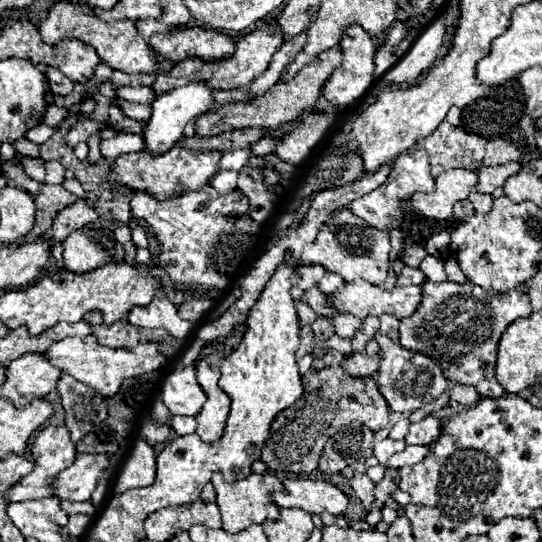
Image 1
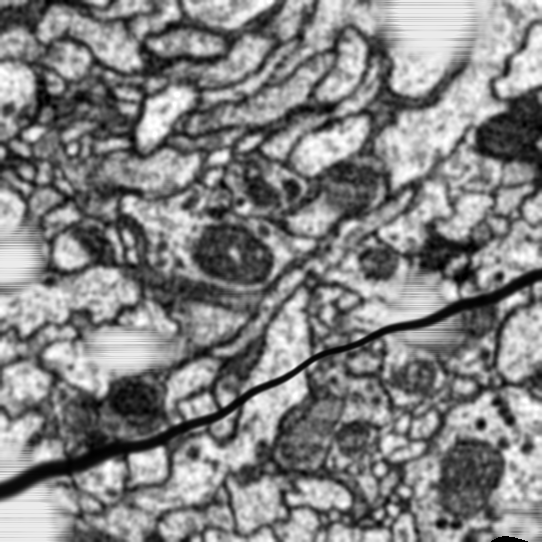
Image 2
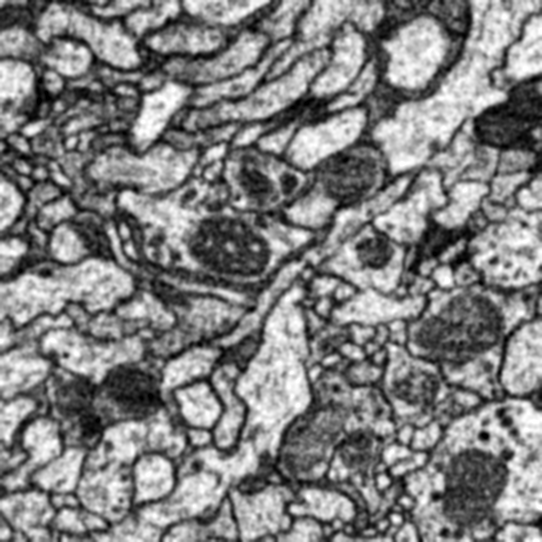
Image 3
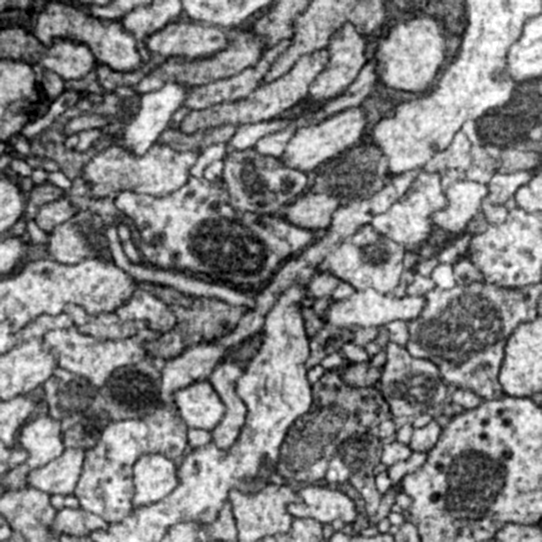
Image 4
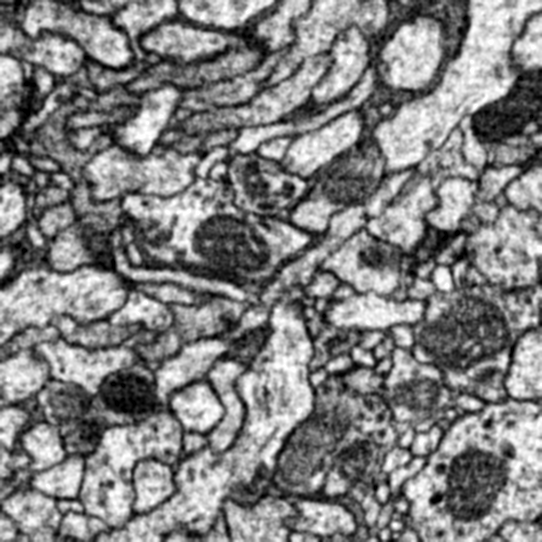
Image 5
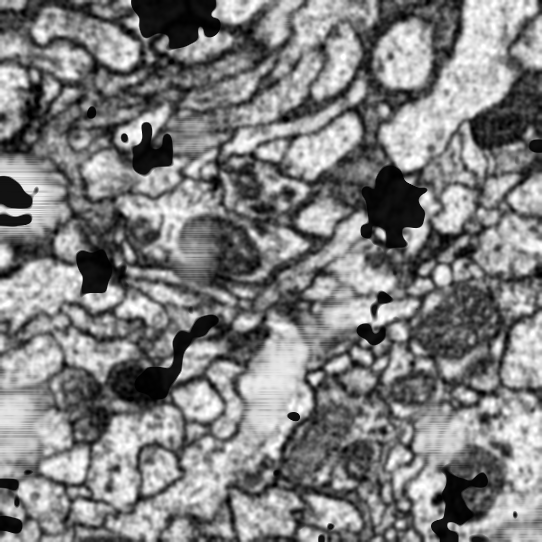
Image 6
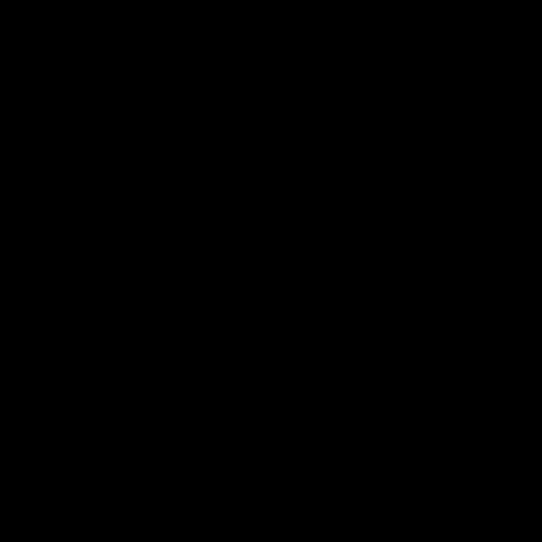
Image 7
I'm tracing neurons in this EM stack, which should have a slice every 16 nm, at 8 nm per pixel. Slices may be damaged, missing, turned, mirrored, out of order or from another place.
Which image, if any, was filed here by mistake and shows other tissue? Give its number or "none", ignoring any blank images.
none

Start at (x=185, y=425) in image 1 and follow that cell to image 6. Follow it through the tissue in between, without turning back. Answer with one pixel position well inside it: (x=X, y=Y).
(x=194, y=429)

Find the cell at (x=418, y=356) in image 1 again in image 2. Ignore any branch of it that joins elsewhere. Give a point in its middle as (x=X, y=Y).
(x=410, y=374)

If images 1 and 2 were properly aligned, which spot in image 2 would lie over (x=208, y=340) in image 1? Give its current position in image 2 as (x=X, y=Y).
(x=224, y=359)

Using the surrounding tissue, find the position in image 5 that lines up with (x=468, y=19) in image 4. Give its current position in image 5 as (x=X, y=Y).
(x=471, y=15)

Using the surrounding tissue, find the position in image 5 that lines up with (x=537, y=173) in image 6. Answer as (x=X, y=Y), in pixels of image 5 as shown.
(x=537, y=166)

